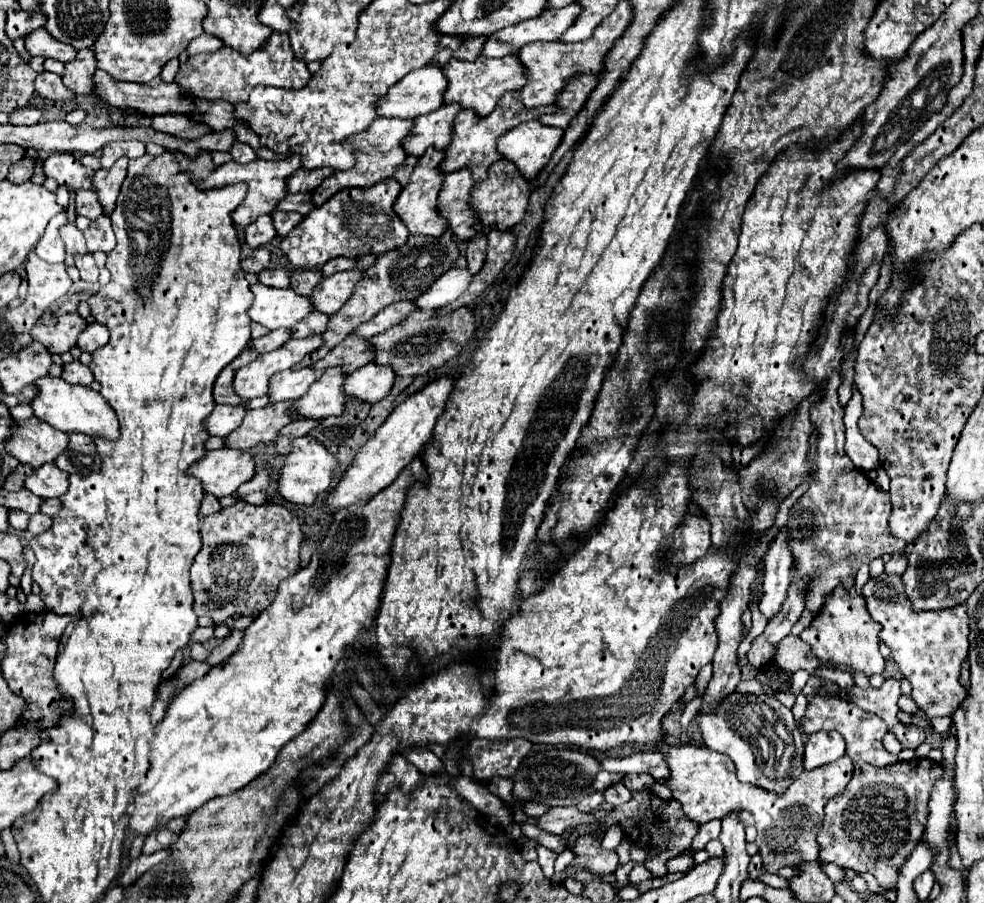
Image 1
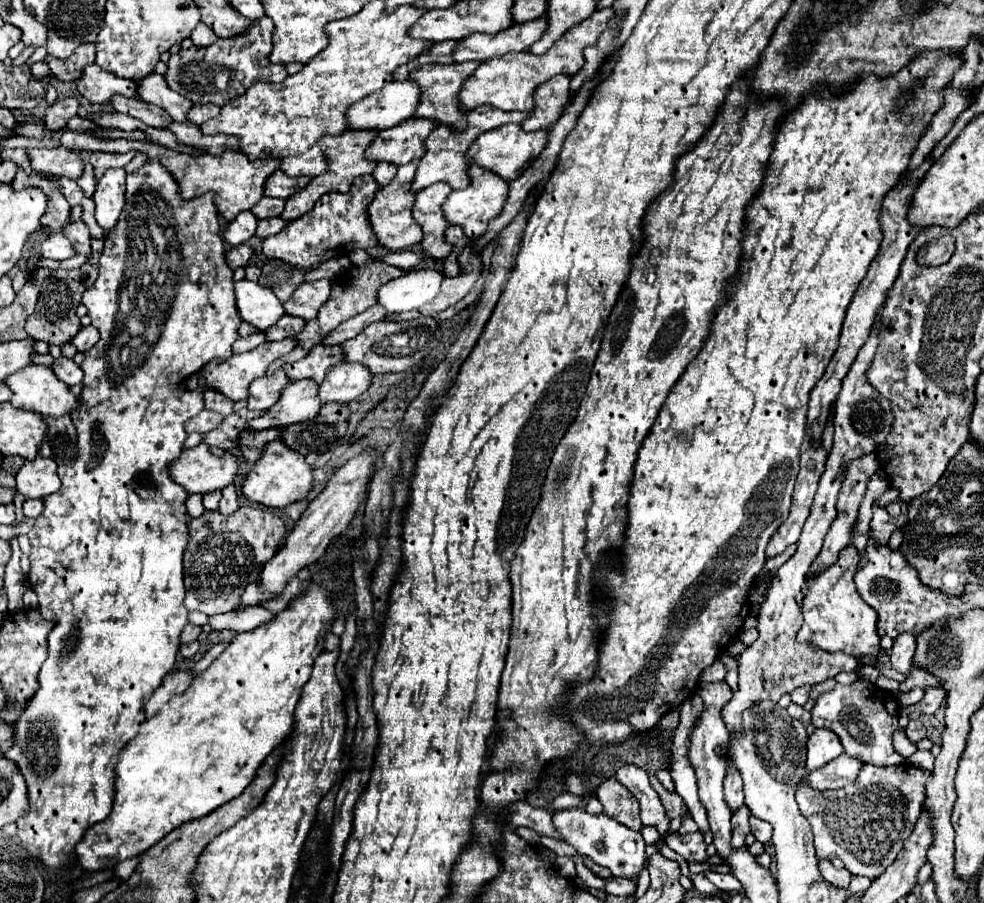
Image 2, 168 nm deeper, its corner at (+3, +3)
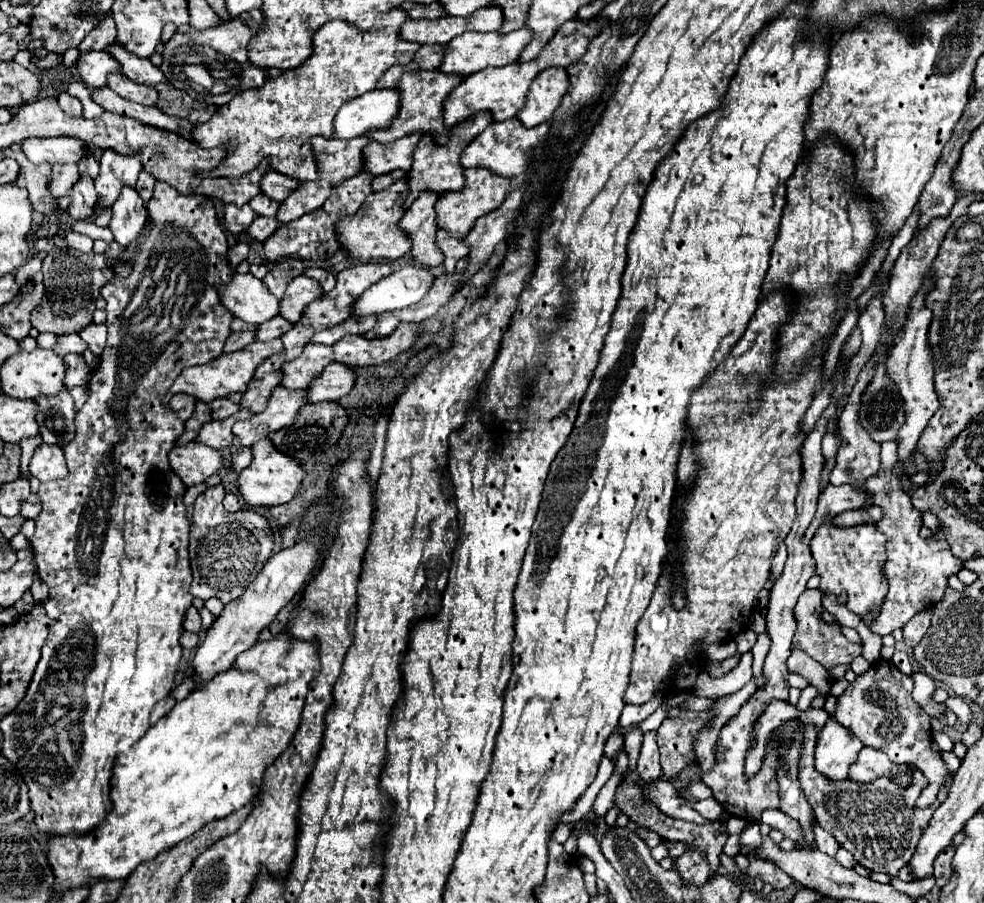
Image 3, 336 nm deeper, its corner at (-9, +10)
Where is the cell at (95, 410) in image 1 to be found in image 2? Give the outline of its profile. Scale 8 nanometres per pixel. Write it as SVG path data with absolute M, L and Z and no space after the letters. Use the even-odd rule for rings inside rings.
M25 366L25 370L11 374L5 384L13 392L11 404L21 410L31 410L41 416L63 416L77 406L77 398L69 392L69 386L49 366Z

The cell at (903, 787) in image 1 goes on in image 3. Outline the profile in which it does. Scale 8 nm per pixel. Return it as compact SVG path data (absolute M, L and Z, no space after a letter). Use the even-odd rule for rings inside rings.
M805 725L805 743L803 743L803 759L801 759L801 785L803 791L815 811L817 823L831 833L841 847L849 849L853 857L867 867L869 871L881 871L887 875L897 875L901 867L905 867L915 851L917 839L921 831L929 825L933 811L945 801L949 785L943 785L937 793L937 801L925 809L915 807L915 799L921 795L921 789L929 785L927 777L917 769L909 767L911 783L909 787L901 787L893 777L881 777L869 783L855 781L831 781L815 769L815 725Z

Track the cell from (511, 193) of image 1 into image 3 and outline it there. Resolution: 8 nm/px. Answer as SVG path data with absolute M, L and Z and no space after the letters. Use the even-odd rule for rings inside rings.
M475 167L475 169L467 169L465 171L465 179L467 185L461 191L449 191L443 193L437 201L437 221L441 229L453 231L453 235L457 235L457 239L463 239L465 235L469 235L469 231L475 227L475 221L495 209L501 207L501 203L505 201L507 193L509 193L509 179L501 179L501 175L495 175L483 167Z

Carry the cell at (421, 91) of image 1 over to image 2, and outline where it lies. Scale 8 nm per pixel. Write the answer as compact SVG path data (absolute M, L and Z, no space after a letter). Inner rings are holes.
M389 82L347 110L345 130L387 130L413 116L421 90L417 84Z

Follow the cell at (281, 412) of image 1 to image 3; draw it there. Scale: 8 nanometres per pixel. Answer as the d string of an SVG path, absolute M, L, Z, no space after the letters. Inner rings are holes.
M223 419L223 421L213 421L213 423L207 423L207 425L199 431L197 441L205 443L205 445L209 445L209 447L225 449L225 447L229 447L231 441L233 441L233 431L229 429L227 419Z

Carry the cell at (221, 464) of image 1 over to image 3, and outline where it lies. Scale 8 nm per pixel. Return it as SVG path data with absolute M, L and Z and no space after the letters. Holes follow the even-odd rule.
M191 441L183 447L177 445L171 451L169 463L181 481L191 487L205 483L213 473L219 473L219 469L225 465L225 459L217 449L199 441Z

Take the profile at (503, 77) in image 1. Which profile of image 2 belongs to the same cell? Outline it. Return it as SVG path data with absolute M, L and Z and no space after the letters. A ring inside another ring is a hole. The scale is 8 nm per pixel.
M463 62L463 64L427 64L427 66L419 66L417 70L413 70L407 78L413 78L413 82L417 82L417 86L421 86L421 102L415 110L415 118L429 118L435 120L439 124L447 124L453 130L465 130L467 128L467 118L465 112L459 108L459 90L461 84L465 82L467 76L471 76L477 70L477 62Z

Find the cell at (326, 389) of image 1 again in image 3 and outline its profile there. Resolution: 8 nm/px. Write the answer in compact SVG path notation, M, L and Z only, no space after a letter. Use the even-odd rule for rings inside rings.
M279 385L277 391L273 391L273 401L269 401L269 433L289 427L307 403L307 389L287 389Z

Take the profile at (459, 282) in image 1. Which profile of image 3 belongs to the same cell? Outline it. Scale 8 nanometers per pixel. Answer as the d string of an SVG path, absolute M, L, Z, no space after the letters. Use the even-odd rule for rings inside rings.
M409 265L393 271L389 277L383 277L371 285L361 299L355 303L355 315L385 313L393 309L405 309L413 303L419 303L425 293L433 287L435 275L417 265Z

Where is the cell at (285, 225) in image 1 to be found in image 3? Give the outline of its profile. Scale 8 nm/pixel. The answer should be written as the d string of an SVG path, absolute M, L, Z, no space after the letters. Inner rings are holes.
M257 217L255 223L251 223L249 227L249 235L257 241L265 241L269 235L273 235L279 227L279 221L275 217Z

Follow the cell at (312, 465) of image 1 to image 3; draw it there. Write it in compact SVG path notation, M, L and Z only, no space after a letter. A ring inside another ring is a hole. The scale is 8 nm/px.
M263 439L253 445L253 463L247 469L243 469L239 475L239 493L251 507L261 507L261 505L273 507L289 503L299 491L305 475L307 471L297 459L281 453L271 439Z

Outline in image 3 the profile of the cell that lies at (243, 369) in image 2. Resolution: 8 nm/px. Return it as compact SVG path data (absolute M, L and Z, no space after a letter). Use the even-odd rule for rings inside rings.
M273 339L273 341L257 341L257 343L251 343L249 347L237 351L237 353L223 353L221 357L213 359L211 363L207 365L195 365L195 367L185 367L179 377L173 381L173 385L169 387L169 395L175 395L175 393L189 393L193 395L195 399L199 401L213 401L217 397L227 397L235 391L241 391L245 393L247 391L247 385L249 381L253 379L255 375L255 369L265 361L269 359L271 355L275 353L283 353L285 351L285 345L281 339Z

